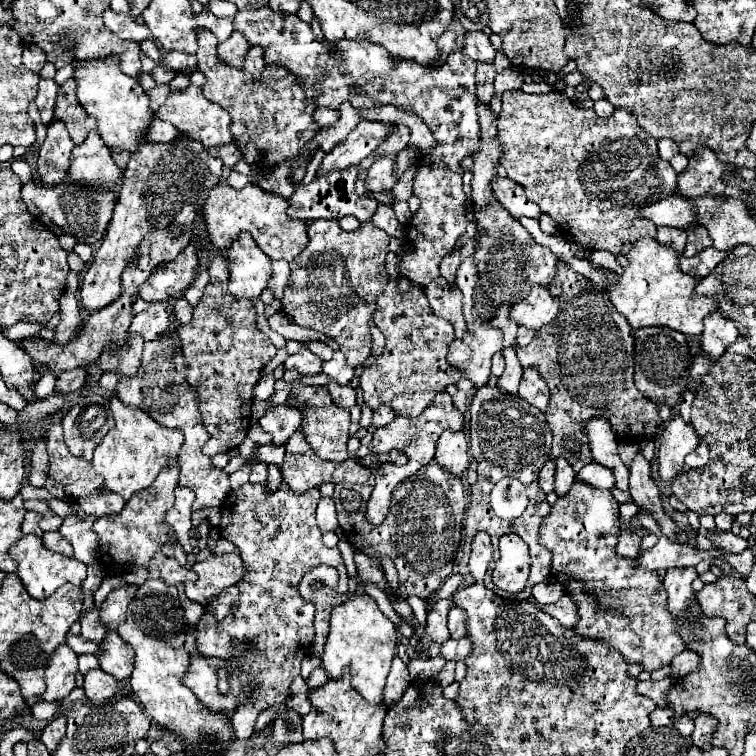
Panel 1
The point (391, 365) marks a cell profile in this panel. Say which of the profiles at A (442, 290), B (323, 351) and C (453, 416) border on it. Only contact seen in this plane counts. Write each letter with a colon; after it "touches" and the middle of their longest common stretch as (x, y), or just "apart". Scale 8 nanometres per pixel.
A: touches (438, 315)
B: apart
C: touches (422, 410)

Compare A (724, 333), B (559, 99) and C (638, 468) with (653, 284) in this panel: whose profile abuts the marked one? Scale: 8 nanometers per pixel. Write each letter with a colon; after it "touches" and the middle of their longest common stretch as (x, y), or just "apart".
A: touches (705, 319)
B: touches (643, 237)
C: apart

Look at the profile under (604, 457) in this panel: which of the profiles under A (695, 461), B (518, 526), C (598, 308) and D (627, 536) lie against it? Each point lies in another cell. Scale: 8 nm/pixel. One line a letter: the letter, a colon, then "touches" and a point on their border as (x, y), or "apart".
A: apart
B: apart
C: touches (587, 435)
D: apart

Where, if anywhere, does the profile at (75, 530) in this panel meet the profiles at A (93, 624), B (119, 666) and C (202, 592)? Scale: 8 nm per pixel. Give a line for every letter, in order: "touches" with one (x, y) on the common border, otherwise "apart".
A: touches (87, 611)
B: apart
C: apart

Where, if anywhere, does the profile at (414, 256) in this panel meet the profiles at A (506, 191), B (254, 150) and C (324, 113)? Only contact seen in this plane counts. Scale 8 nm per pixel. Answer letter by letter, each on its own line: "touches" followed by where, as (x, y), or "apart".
A: apart
B: touches (295, 78)
C: touches (327, 107)

